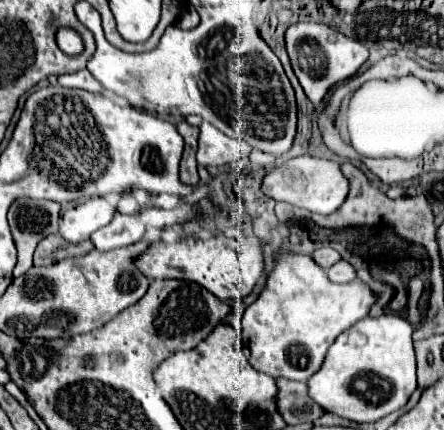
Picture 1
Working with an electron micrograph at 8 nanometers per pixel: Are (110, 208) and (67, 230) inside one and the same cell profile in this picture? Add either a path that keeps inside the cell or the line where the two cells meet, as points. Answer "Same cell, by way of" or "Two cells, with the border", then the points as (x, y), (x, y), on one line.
Same cell, by way of (89, 214)

